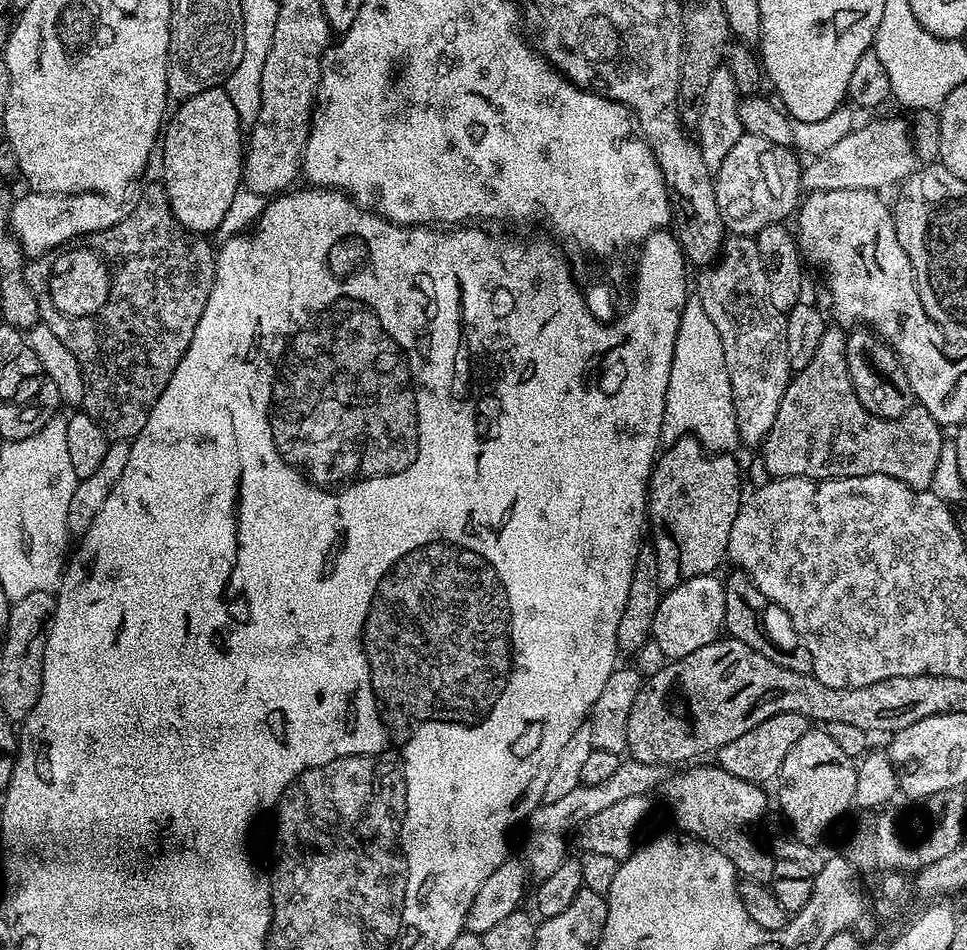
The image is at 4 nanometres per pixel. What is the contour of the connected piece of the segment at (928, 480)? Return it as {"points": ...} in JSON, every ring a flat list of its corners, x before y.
{"points":[[825,327,822,342,814,350,814,358,803,370,789,379,778,406,778,415,774,417,774,426,766,434,762,451,764,451,764,468,772,478,781,476,805,476,811,480,837,480,854,478,866,474,886,474,906,482,906,486,917,490,931,489,934,470,938,467,938,454,946,443,942,426,926,409,913,406,906,414,898,418,882,418,870,414,862,402,856,400,854,386,846,366,846,342,848,332,843,327]]}

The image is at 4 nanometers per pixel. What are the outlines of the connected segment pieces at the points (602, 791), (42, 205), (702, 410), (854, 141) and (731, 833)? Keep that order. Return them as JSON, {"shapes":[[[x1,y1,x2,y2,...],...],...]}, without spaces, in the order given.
{"shapes":[[[631,758,625,759,614,770,606,782,598,784,579,784,570,794,558,798,555,802,536,805,536,809,530,813,527,820,523,821,524,828,524,853,522,859,528,865,529,873,537,881,544,880,554,870,561,866,565,857,569,855,568,835,575,833,585,820,594,818,594,814,602,814,606,806,614,806,614,802,622,802,622,798,634,798,635,796,648,796,652,791,661,787,666,772,661,765,638,762]],[[31,190,25,193,25,196,15,197,10,227,20,244,20,249,28,258,47,257,71,245,75,236,87,238,93,232,110,230,126,215,125,209,120,209,113,197,104,196,101,192,79,192,65,196]],[[695,294,684,301,684,309,678,322,678,338,674,342,674,358,670,362,670,382,666,386,666,410,662,414,661,441,665,445,672,444,683,436,695,436,703,448,713,454,728,454,732,448,741,447,738,434,738,422,734,418,734,402,730,390,730,374,726,370,726,354,722,350,722,338,718,338,718,330,714,330,714,322,706,310,702,310,702,302]],[[888,116,885,120,872,120,861,128,853,127,830,150,809,159,801,171,800,186,805,193,826,190,880,192,891,184,896,186,907,180,917,168,918,161,912,150,909,121]],[[696,762,691,766,681,767,673,771,676,772,673,776,671,773,663,781,664,800,680,827,677,829,730,858,743,879,771,885,776,860,767,851,759,852,755,842,748,840,747,832,748,824,754,823,768,808,765,789,742,778,734,778,734,774,726,774,726,770,715,763,704,763,708,762]]]}

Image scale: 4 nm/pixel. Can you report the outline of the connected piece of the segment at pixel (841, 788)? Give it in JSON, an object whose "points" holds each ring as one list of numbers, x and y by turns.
{"points":[[820,726,813,727,790,749,786,759,782,761,778,785,780,784,780,808,788,819,791,835,797,836,802,842,819,845,824,831,854,804,854,782,856,781,856,764,853,757,847,756,841,748,830,739,830,734]]}

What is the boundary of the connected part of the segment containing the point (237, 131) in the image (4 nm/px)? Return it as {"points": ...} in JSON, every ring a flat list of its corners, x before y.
{"points":[[223,87,202,90,202,94,194,94,194,98,183,101,177,108,180,109,167,117,166,127,162,132,162,152,164,148,162,183,170,198,174,218,178,218,178,222,186,231,197,234,215,233,220,227,222,218,226,218,226,210,230,210,230,202,234,202,234,194,242,187,246,140,242,135,238,110,234,110,234,102,230,102]]}

